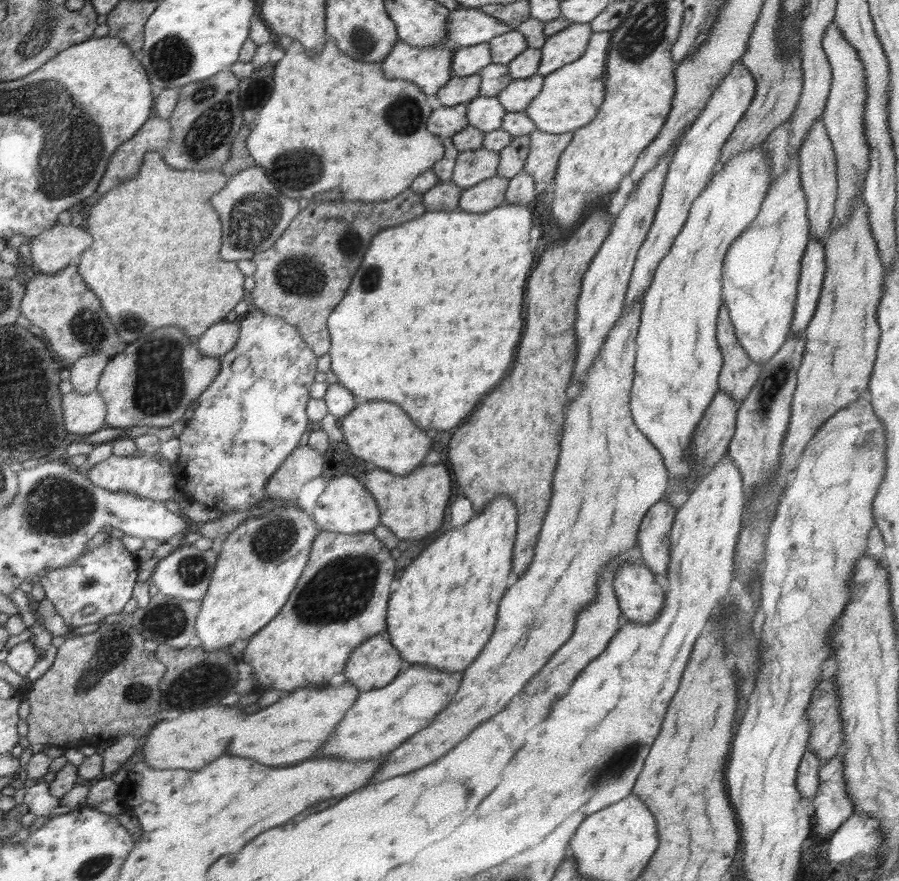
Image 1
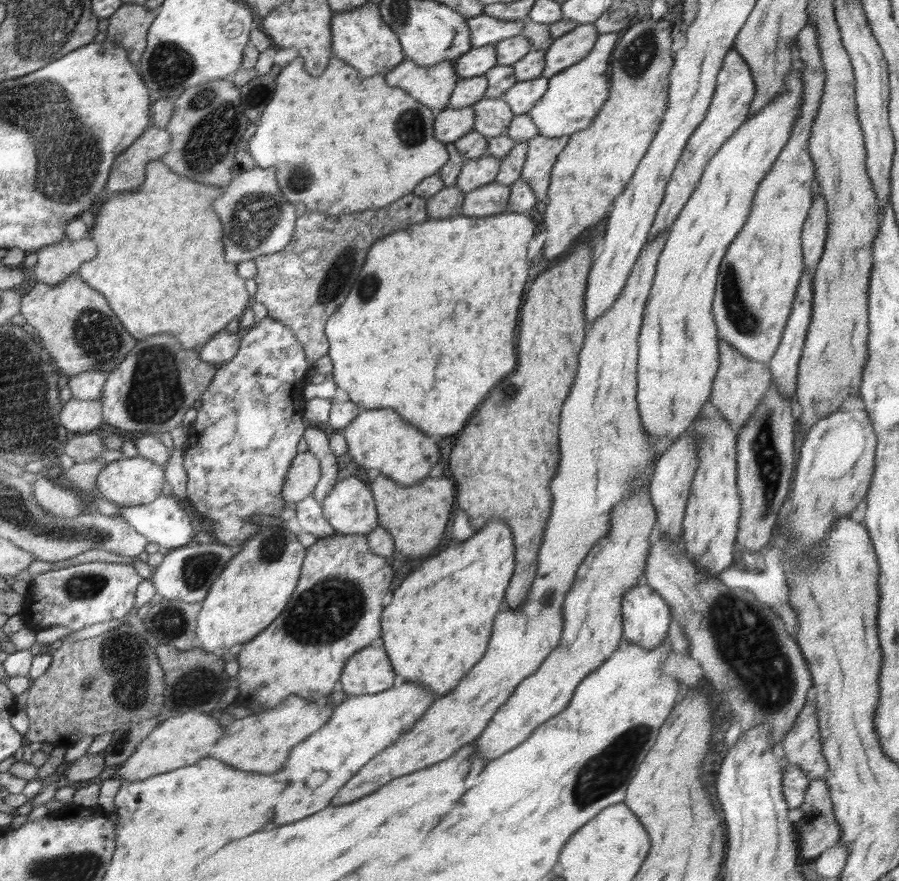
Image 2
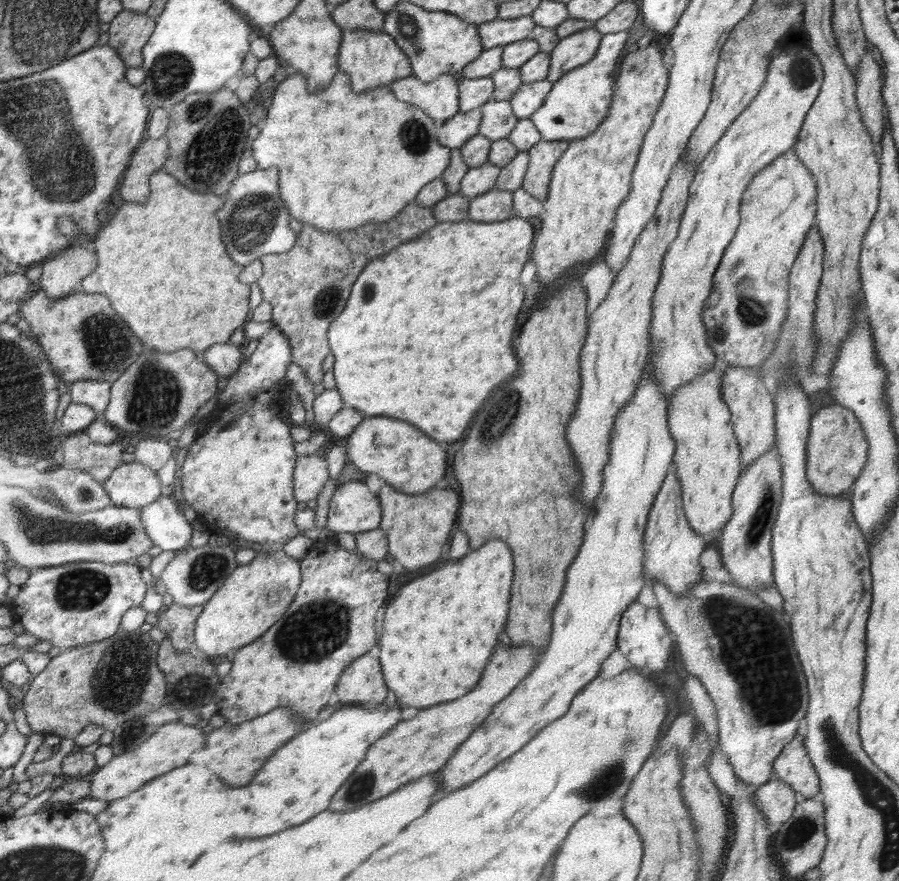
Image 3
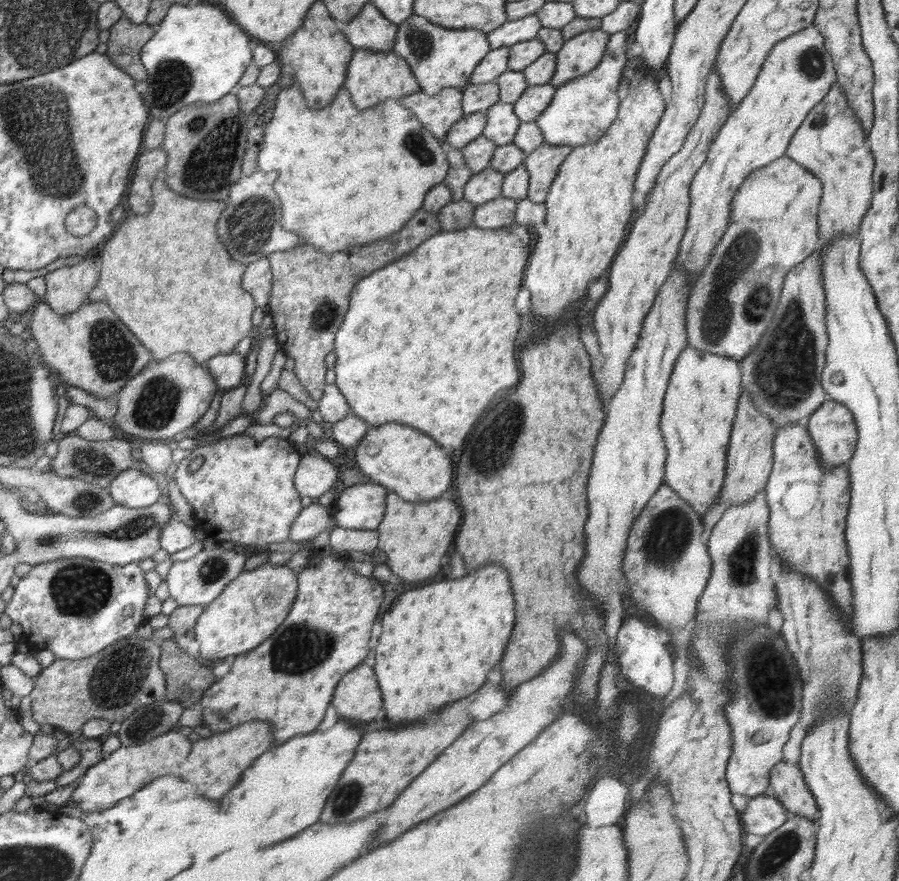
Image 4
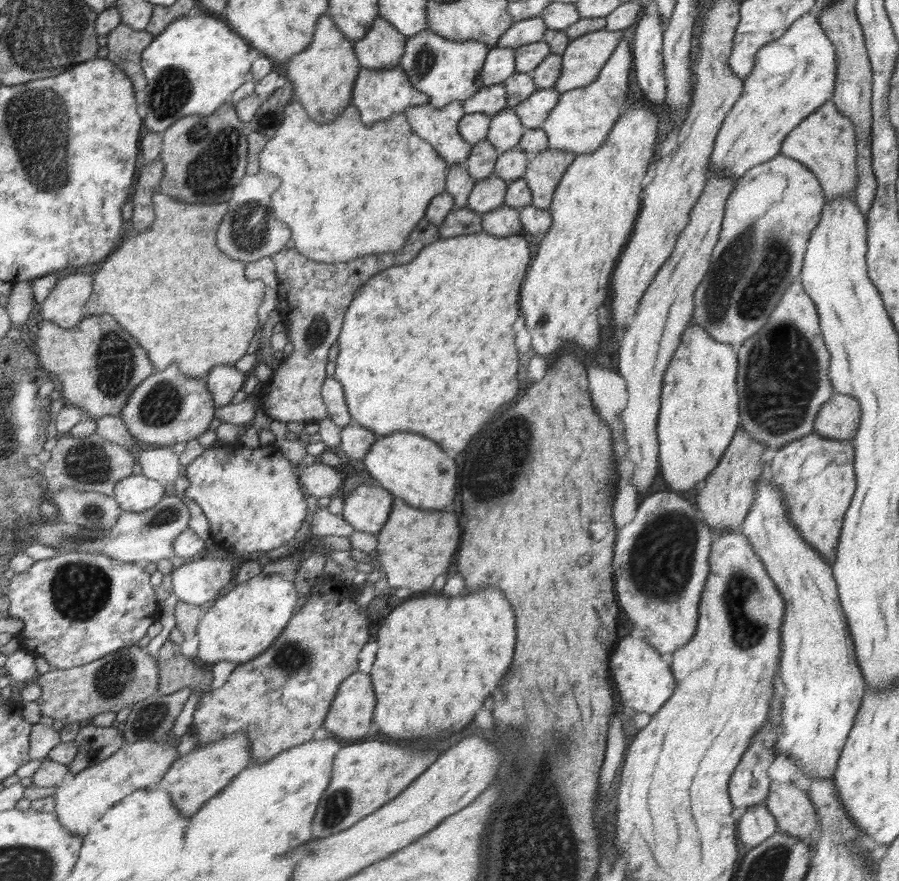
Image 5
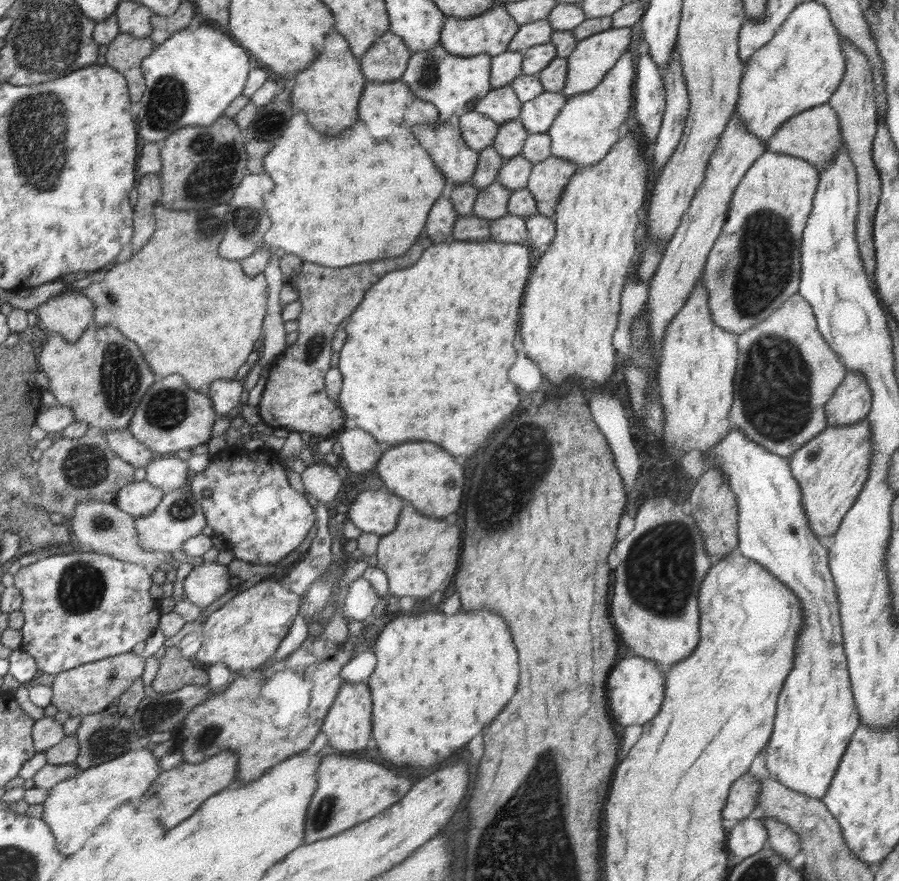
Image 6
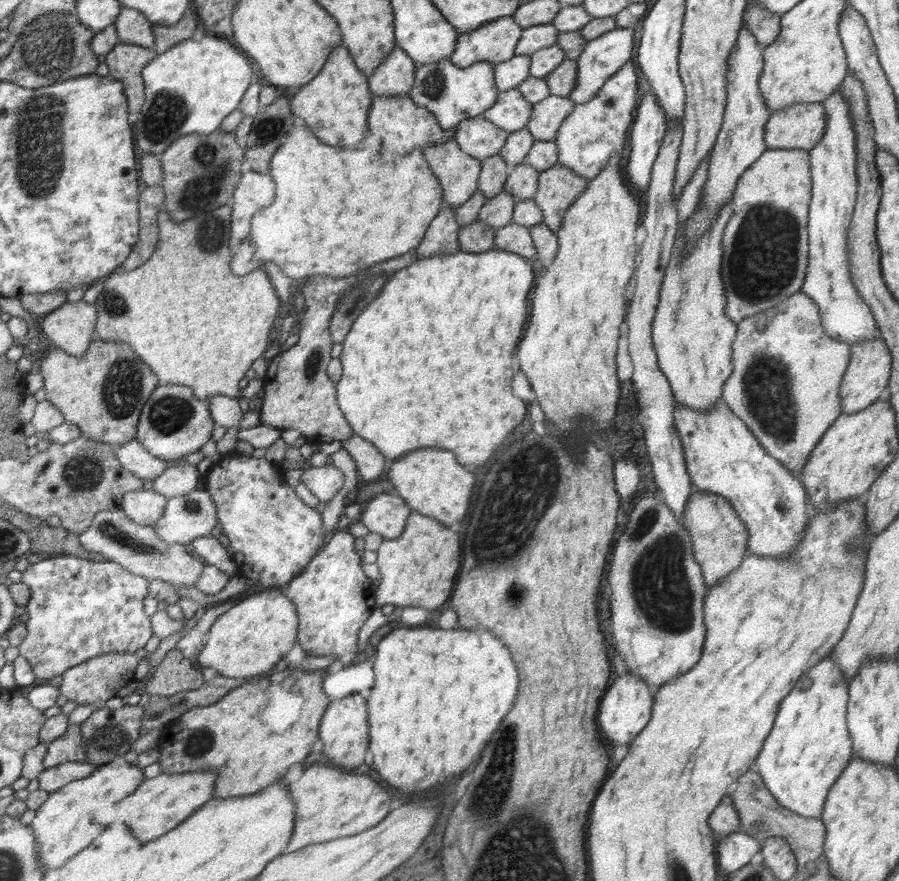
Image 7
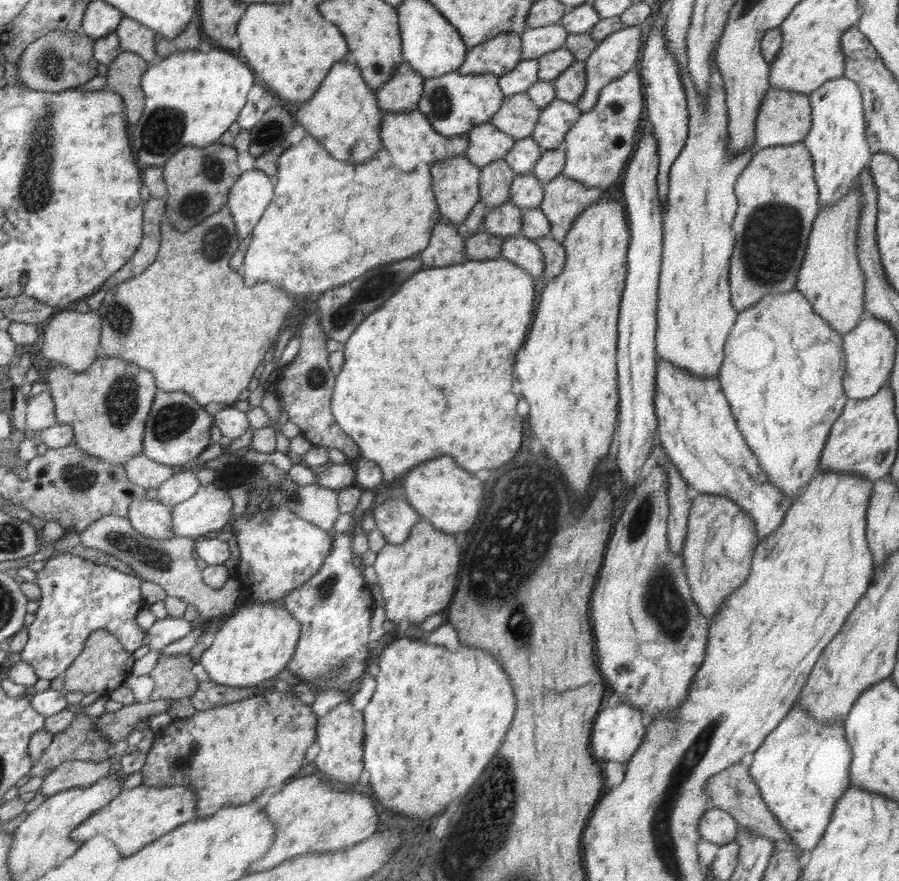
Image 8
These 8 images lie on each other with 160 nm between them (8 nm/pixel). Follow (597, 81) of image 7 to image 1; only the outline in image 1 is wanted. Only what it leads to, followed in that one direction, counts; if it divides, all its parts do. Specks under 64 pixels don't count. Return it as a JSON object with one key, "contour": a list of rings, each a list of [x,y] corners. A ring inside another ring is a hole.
{"contour":[[[572,23],[568,28],[549,36],[539,49],[540,76],[552,74],[578,60],[584,54],[593,29],[590,23]]]}

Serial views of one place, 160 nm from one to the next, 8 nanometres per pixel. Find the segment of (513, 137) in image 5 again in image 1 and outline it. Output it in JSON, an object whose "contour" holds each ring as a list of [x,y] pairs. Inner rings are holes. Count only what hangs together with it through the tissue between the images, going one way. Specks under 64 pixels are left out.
{"contour":[[[478,96],[467,106],[469,125],[483,130],[485,133],[501,128],[502,119],[507,110],[497,97]]]}

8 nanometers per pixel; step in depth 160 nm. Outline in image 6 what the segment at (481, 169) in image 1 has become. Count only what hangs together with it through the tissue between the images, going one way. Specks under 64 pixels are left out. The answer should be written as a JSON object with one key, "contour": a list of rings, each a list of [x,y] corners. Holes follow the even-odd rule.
{"contour":[[[494,181],[486,188],[479,189],[476,197],[473,214],[490,221],[502,218],[508,214],[507,204],[511,195],[511,190],[502,186],[498,181]]]}

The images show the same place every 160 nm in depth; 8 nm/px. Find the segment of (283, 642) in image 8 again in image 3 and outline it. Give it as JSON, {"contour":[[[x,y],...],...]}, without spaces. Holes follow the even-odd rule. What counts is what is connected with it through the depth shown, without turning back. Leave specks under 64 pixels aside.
{"contour":[[[283,550],[256,552],[251,562],[238,565],[203,604],[196,621],[194,638],[206,656],[220,656],[256,642],[285,613],[297,596],[300,584],[300,562]]]}

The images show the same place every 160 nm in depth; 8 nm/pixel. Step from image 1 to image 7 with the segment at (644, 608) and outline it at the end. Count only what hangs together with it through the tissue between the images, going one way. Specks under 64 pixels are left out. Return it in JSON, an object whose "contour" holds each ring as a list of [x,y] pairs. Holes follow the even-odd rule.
{"contour":[[[627,672],[624,676],[616,675],[613,686],[601,704],[598,724],[601,725],[602,738],[612,747],[629,747],[638,734],[648,726],[655,702],[656,697],[650,690],[649,684],[644,682],[639,674]]]}

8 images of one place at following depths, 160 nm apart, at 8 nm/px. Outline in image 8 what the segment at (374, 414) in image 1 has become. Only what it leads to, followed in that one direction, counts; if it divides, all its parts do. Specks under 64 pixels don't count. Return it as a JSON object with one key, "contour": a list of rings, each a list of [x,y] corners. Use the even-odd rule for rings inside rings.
{"contour":[[[442,456],[438,460],[430,460],[430,464],[422,464],[420,468],[414,467],[401,477],[400,484],[404,488],[404,500],[421,514],[422,519],[445,533],[468,530],[476,522],[484,502],[482,482],[470,472],[458,468],[452,456]]]}

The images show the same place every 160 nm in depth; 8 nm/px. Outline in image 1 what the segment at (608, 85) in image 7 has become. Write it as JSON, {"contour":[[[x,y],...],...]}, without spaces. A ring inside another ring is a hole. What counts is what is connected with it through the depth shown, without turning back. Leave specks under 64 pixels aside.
{"contour":[[[611,31],[594,33],[590,41],[590,52],[566,67],[543,76],[543,87],[525,108],[525,113],[534,122],[539,131],[550,134],[562,134],[585,127],[597,115],[604,100],[604,68],[606,54],[609,52]]]}

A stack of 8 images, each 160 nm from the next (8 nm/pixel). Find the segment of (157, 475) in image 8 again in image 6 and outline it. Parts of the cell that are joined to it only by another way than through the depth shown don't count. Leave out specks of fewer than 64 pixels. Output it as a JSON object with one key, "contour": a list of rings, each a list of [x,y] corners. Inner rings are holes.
{"contour":[[[128,430],[124,431],[106,431],[109,447],[117,452],[119,457],[132,463],[136,468],[145,468],[156,457],[153,450],[150,450],[145,444],[133,437]]]}

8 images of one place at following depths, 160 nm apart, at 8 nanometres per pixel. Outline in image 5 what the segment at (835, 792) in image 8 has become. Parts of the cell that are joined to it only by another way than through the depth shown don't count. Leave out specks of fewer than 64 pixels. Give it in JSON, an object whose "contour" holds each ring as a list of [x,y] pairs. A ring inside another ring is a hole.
{"contour":[[[759,476],[757,480],[757,489],[755,490],[755,499],[751,504],[750,510],[744,519],[744,522],[739,527],[740,534],[744,536],[744,540],[750,544],[753,551],[759,556],[759,559],[764,563],[765,569],[769,574],[769,577],[774,581],[777,586],[778,592],[781,593],[782,598],[785,600],[785,615],[783,616],[783,621],[781,624],[781,653],[779,656],[779,666],[778,666],[778,681],[781,689],[781,695],[783,697],[782,707],[781,707],[781,728],[778,732],[778,738],[774,744],[775,756],[788,756],[792,758],[794,762],[801,768],[797,774],[794,775],[793,780],[797,780],[797,775],[802,774],[806,778],[816,778],[820,777],[823,779],[832,779],[834,771],[836,770],[838,760],[840,759],[840,754],[842,752],[842,747],[847,742],[850,730],[860,708],[865,689],[866,682],[863,678],[861,668],[859,667],[856,655],[855,646],[852,640],[852,635],[848,626],[847,618],[845,617],[843,608],[841,607],[841,602],[839,599],[839,594],[837,591],[837,584],[834,580],[832,567],[821,557],[821,554],[812,548],[798,532],[798,529],[792,525],[789,521],[789,516],[787,516],[785,502],[782,500],[781,488],[779,486],[773,486],[773,482],[766,481]]]}

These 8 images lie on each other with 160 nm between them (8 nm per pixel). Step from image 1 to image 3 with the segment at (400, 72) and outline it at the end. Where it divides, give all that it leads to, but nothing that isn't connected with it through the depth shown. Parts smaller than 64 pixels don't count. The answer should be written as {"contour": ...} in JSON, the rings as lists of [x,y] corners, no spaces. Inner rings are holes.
{"contour":[[[450,73],[440,75],[432,82],[425,82],[412,74],[388,87],[398,100],[421,108],[440,123],[458,112],[458,82]]]}

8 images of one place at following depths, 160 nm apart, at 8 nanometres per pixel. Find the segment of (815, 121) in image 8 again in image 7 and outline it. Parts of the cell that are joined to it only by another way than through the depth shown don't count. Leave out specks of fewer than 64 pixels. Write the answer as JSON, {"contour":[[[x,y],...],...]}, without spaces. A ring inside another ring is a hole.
{"contour":[[[839,90],[834,91],[826,100],[823,100],[822,104],[827,114],[824,136],[818,141],[818,144],[814,145],[814,148],[809,150],[812,190],[807,220],[808,266],[806,266],[806,278],[804,278],[800,291],[809,296],[814,304],[817,304],[817,309],[820,309],[824,332],[834,340],[841,340],[852,345],[871,340],[879,333],[869,304],[859,297],[856,287],[852,284],[848,268],[848,253],[846,253],[849,224],[853,217],[858,188],[856,135],[853,121],[849,117],[847,102]]]}

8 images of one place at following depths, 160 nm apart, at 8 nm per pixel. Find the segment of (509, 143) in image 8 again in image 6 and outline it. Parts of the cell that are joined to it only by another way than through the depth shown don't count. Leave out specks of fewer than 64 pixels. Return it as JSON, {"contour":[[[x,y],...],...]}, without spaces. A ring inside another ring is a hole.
{"contour":[[[475,110],[460,117],[461,135],[464,137],[465,143],[478,152],[491,146],[499,125]]]}

